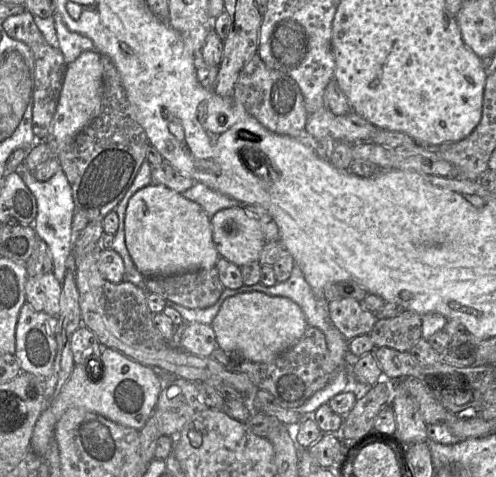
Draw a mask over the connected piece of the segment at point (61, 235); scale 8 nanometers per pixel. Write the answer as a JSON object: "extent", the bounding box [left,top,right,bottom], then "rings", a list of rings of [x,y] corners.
{"extent":[17,169,75,283],"rings":[[[62,169],[58,170],[49,180],[41,182],[35,179],[33,171],[17,170],[24,183],[33,193],[37,203],[37,215],[30,225],[34,228],[37,237],[47,244],[52,261],[53,274],[62,283],[66,273],[66,260],[72,254],[75,236],[72,232],[72,220],[75,214],[75,204],[72,197],[72,189]]]}

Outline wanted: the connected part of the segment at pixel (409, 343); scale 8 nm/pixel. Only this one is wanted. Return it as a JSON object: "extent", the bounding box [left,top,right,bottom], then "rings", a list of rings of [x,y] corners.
{"extent":[369,311,422,352],"rings":[[[404,311],[394,318],[378,319],[369,336],[375,348],[391,348],[399,352],[409,350],[422,338],[422,316]]]}

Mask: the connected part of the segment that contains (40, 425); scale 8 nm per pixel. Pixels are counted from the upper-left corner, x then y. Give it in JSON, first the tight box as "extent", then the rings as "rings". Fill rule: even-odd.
{"extent":[31,347,162,458],"rings":[[[102,347],[98,363],[101,364],[102,372],[99,379],[92,376],[91,370],[87,368],[89,364],[75,364],[56,400],[40,414],[31,437],[31,451],[41,458],[46,456],[57,421],[69,408],[84,408],[112,422],[137,430],[145,425],[154,412],[162,390],[162,381],[153,368],[142,365],[110,347]]]}

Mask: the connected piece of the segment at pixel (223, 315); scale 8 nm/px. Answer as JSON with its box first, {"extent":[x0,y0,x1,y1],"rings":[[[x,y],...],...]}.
{"extent":[211,292,308,363],"rings":[[[262,292],[240,293],[225,299],[211,326],[217,346],[235,362],[271,363],[303,336],[308,325],[291,299]]]}

